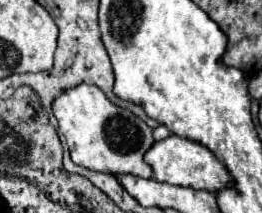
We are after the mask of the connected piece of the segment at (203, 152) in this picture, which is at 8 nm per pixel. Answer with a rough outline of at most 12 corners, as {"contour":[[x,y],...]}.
{"contour":[[171,134],[145,152],[157,182],[217,192],[231,184],[199,142]]}

